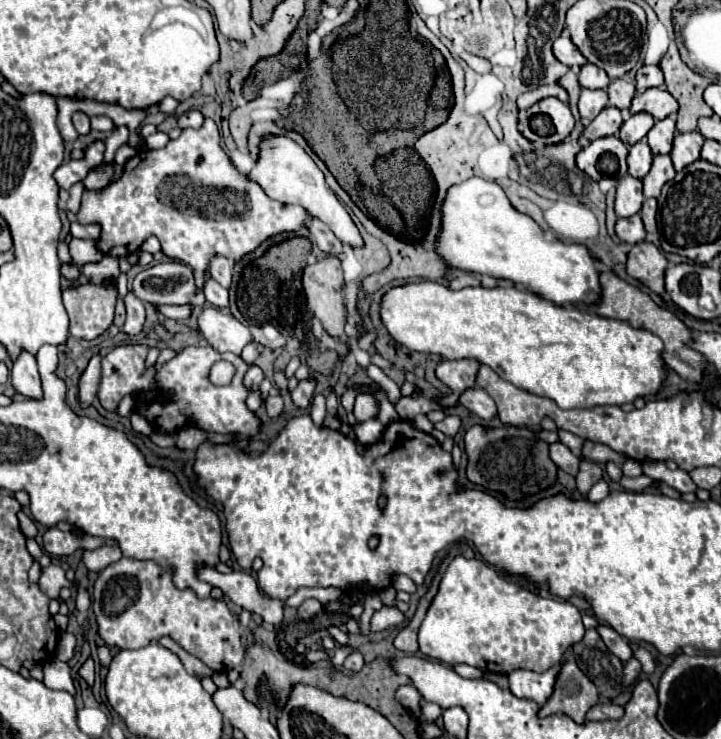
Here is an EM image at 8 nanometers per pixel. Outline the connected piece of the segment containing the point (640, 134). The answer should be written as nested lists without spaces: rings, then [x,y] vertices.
[[[637,113],[637,115],[629,115],[619,131],[619,137],[625,145],[635,145],[637,141],[641,141],[649,129],[655,125],[655,119],[649,113]]]

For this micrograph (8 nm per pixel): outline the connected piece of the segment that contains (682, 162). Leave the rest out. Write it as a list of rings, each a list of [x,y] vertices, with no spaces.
[[[691,131],[691,133],[677,133],[673,139],[673,149],[671,149],[671,159],[675,169],[683,169],[689,163],[699,159],[699,151],[703,145],[703,135],[699,131]]]

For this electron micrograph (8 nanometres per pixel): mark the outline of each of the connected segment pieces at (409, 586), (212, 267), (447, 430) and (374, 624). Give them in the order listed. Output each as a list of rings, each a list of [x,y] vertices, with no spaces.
[[[403,575],[395,577],[393,587],[395,587],[397,591],[407,591],[407,593],[415,593],[415,591],[417,591],[417,585],[415,585],[409,577],[403,577]]]
[[[213,255],[211,261],[209,261],[209,275],[215,281],[219,281],[223,287],[229,287],[231,267],[233,267],[233,261],[229,261],[227,257],[221,257],[221,255]]]
[[[449,415],[444,420],[436,423],[435,429],[453,438],[458,433],[460,426],[461,419],[456,415]]]
[[[383,605],[379,613],[371,619],[371,631],[381,631],[383,625],[399,625],[403,621],[403,613],[395,605]]]

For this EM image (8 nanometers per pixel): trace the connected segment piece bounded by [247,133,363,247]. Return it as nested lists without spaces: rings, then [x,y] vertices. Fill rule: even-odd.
[[[279,133],[263,135],[261,137],[261,143],[259,143],[257,163],[247,173],[247,179],[259,183],[263,187],[263,191],[271,199],[277,199],[281,203],[293,203],[293,205],[303,207],[309,215],[321,219],[343,243],[347,243],[351,247],[363,245],[363,239],[361,239],[355,223],[351,221],[347,209],[339,203],[339,199],[335,197],[335,193],[325,183],[323,171],[305,153],[305,149],[299,143],[295,143],[293,139],[289,139],[285,135],[279,135]]]

